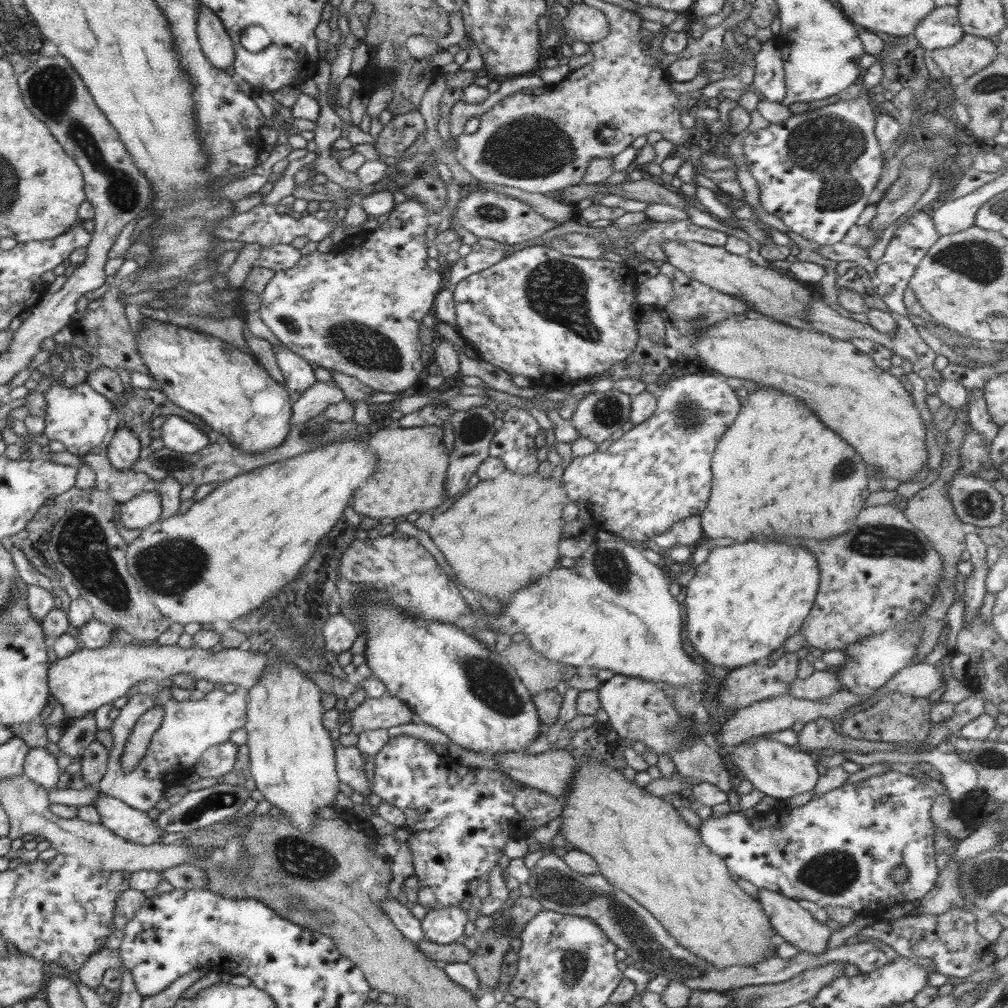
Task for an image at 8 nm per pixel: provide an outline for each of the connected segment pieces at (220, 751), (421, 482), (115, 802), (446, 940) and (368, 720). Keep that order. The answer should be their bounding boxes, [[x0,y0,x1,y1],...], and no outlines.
[[195,740,238,778],[352,425,449,519],[92,792,164,845],[421,907,467,945],[350,694,417,735]]

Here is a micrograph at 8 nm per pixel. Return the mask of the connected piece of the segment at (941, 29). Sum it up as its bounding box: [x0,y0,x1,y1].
[913,6,964,50]

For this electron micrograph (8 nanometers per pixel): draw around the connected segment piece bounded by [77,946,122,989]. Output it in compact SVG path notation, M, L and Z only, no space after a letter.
M106 946L96 953L92 953L77 974L82 984L88 988L96 989L102 984L106 970L118 968L119 965L122 965L122 960L118 956L117 950L111 950Z

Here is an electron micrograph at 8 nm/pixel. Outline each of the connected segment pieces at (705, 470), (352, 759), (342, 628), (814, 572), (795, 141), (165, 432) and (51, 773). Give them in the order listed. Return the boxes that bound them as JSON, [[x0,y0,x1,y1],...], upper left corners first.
[[562,373,740,542],[335,745,371,796],[322,614,357,654],[686,540,820,669],[744,95,885,246],[161,415,209,454],[23,746,60,792]]

